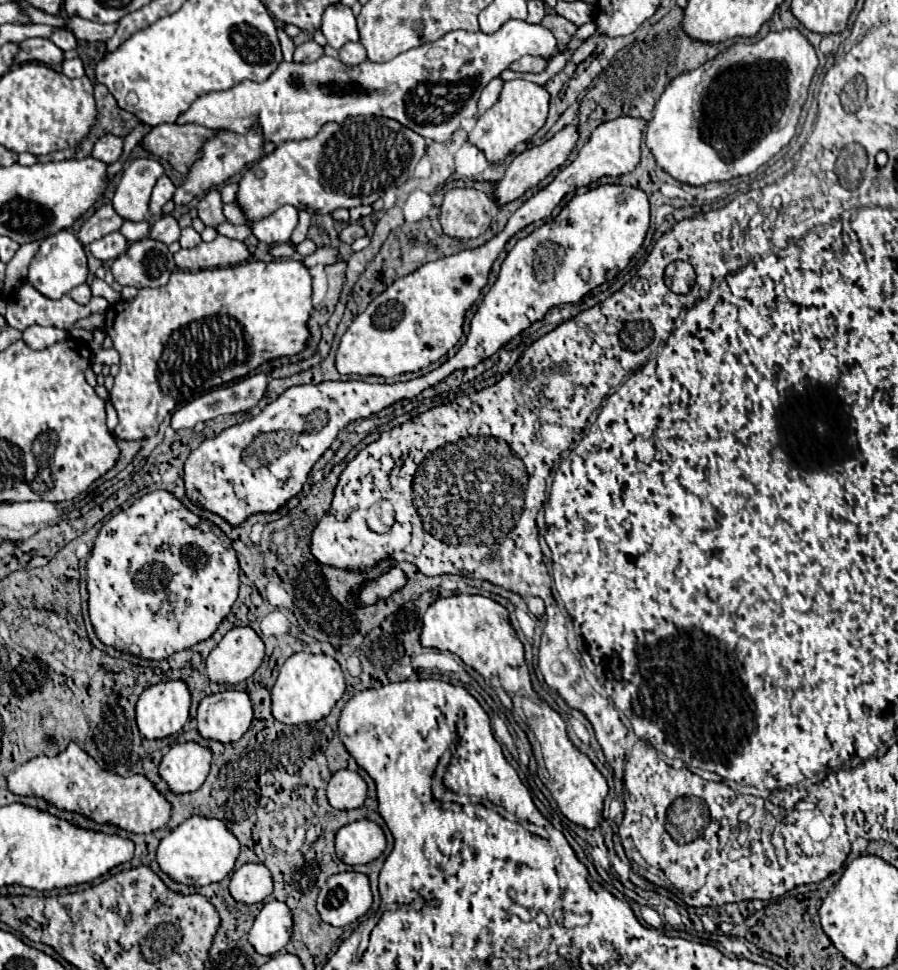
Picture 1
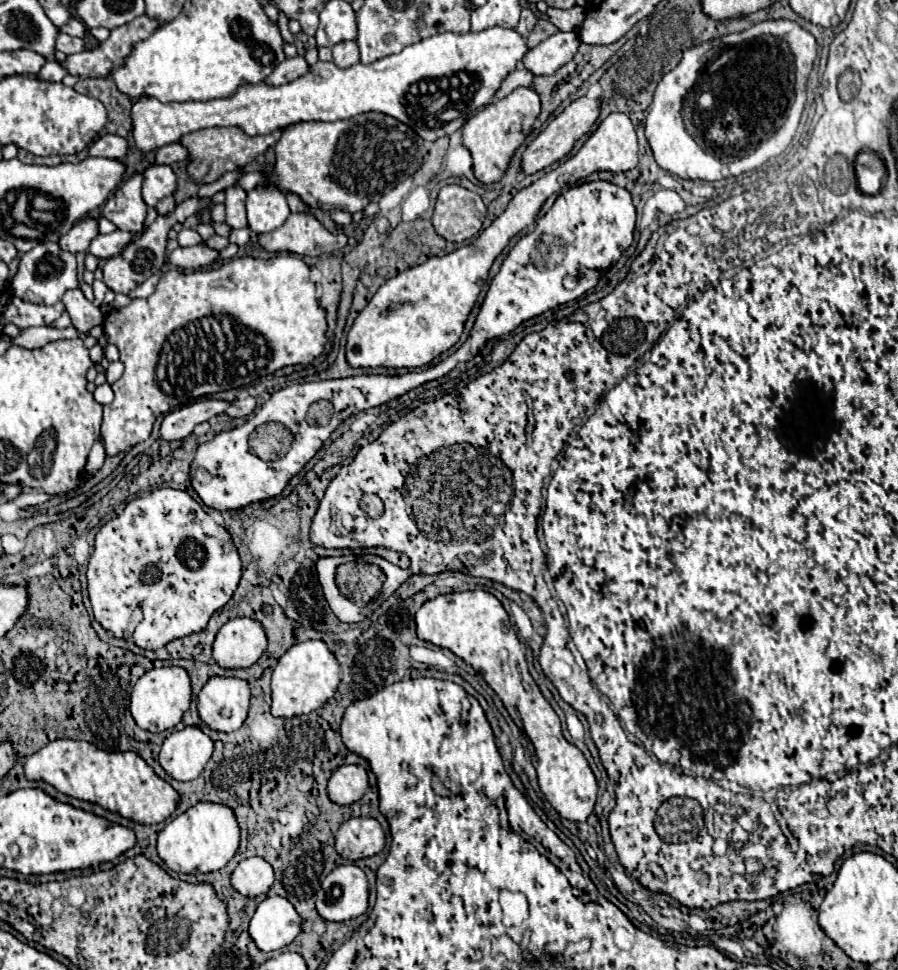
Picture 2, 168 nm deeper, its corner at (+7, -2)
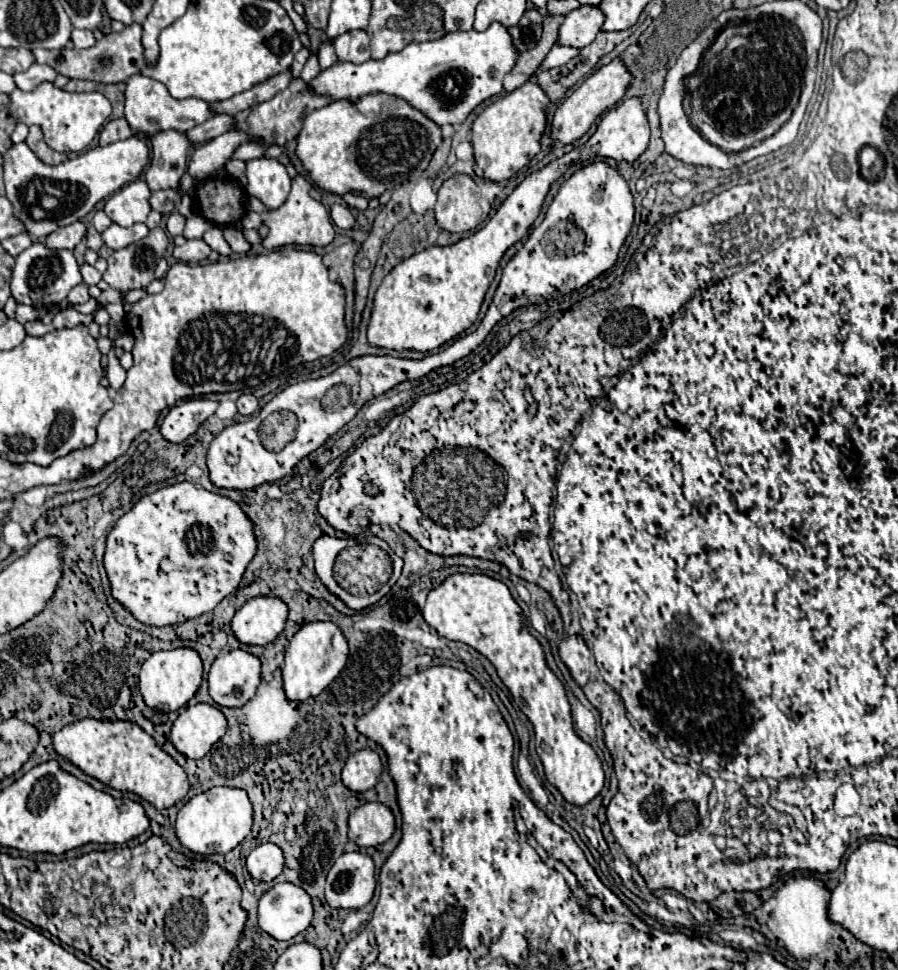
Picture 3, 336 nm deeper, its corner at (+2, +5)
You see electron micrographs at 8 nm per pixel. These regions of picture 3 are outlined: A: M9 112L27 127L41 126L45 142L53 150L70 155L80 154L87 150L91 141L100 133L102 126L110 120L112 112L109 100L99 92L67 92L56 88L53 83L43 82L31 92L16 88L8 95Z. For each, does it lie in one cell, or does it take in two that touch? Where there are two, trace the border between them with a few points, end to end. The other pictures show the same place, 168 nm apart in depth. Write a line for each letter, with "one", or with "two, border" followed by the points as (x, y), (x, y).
A: one

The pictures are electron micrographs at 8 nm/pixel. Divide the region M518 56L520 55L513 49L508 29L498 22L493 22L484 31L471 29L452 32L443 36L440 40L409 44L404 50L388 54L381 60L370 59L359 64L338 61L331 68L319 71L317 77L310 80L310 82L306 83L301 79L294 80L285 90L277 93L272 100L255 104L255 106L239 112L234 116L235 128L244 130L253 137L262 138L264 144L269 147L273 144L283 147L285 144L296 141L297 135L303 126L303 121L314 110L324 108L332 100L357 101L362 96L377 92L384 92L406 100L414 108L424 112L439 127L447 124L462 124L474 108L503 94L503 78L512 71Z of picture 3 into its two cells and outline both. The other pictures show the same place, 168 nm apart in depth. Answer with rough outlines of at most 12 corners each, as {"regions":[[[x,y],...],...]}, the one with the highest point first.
{"regions":[[[508,29],[452,32],[308,83],[357,101],[384,92],[439,127],[503,94]],[[297,79],[236,114],[235,128],[269,147],[296,141],[331,102]]]}

